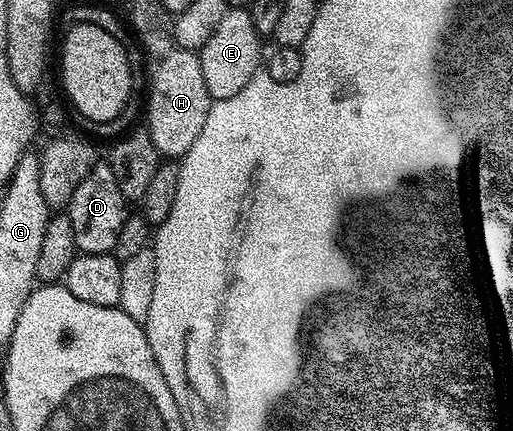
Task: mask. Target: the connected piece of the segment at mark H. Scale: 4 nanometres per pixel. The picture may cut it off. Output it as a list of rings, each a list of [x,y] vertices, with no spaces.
[[[170,50],[158,59],[155,75],[151,78],[151,95],[147,98],[147,123],[145,129],[167,160],[179,160],[189,152],[193,140],[201,132],[211,111],[212,98],[205,88],[205,76],[201,76],[201,64],[194,50]]]

